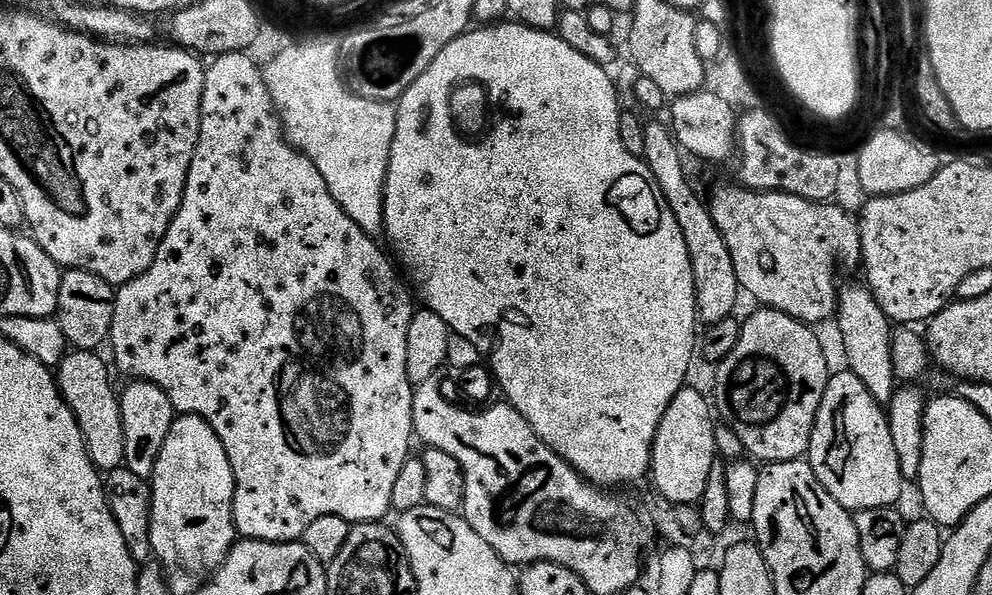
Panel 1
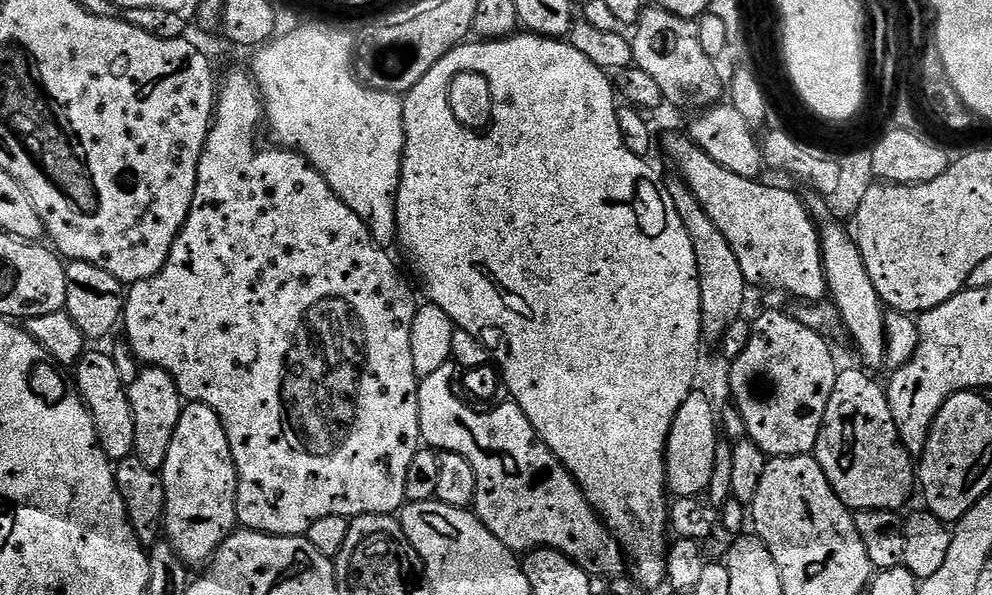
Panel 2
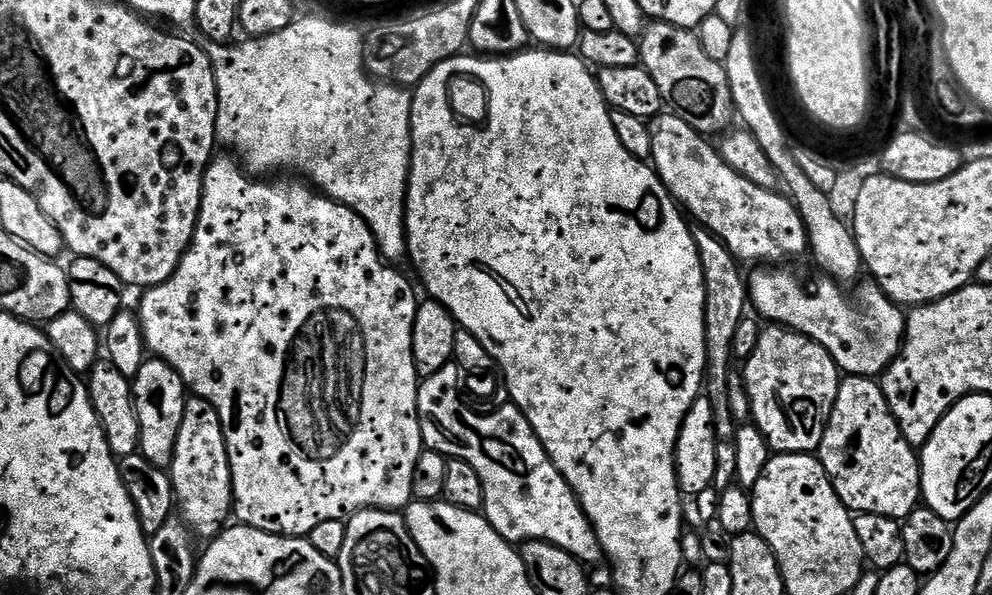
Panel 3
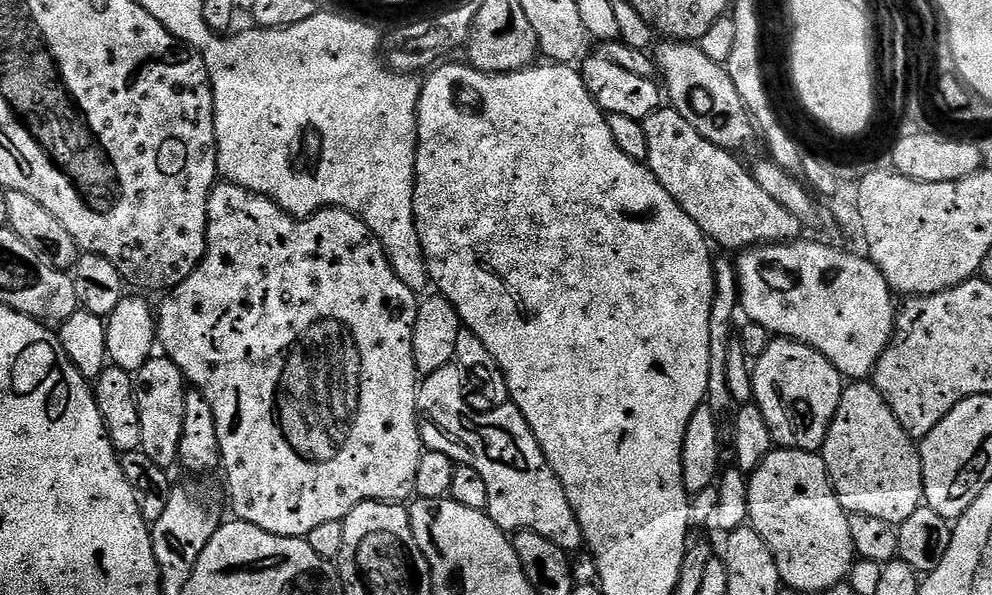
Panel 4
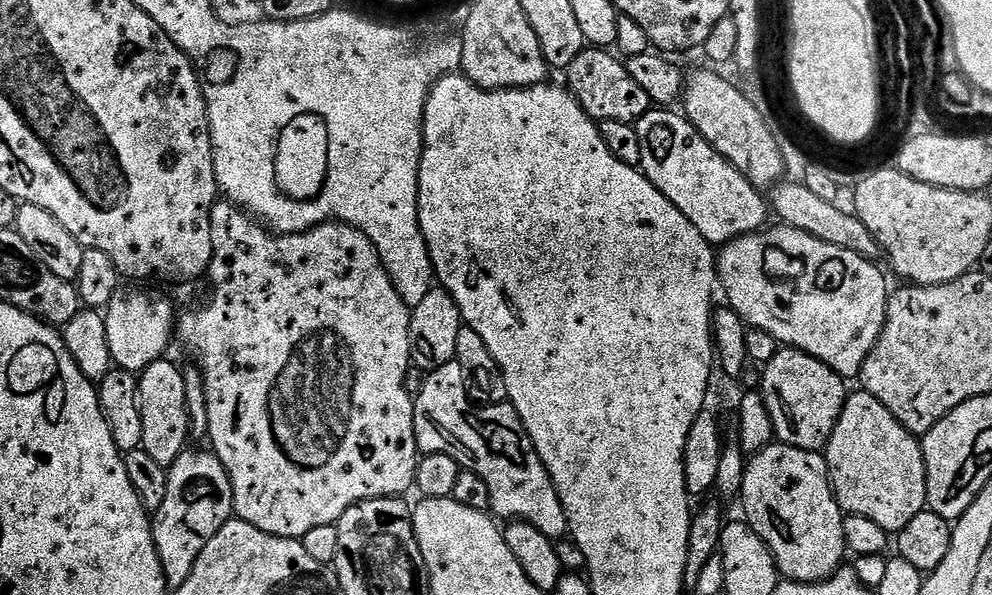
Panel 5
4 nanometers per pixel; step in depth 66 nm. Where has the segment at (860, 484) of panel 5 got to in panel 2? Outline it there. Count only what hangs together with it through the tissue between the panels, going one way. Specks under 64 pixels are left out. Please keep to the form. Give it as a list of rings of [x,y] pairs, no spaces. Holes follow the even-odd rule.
[[[857,368],[843,369],[837,375],[816,439],[814,459],[822,466],[837,498],[849,509],[900,510],[912,484],[914,488],[914,464],[900,443],[885,389],[879,388],[867,371]]]

